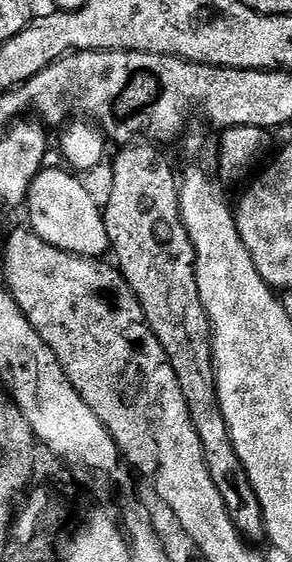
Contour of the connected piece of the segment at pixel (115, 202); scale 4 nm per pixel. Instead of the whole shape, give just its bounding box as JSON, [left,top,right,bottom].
[102,144,265,544]

